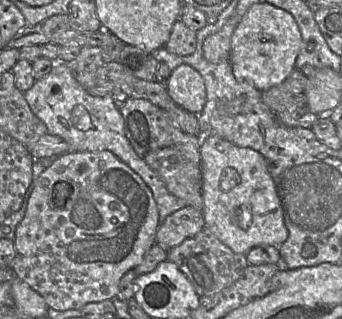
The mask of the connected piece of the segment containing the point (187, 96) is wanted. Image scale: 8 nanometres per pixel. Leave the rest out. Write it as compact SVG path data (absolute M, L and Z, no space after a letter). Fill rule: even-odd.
M182 64L176 67L165 85L169 96L179 107L194 114L204 109L207 101L205 82L192 66Z

